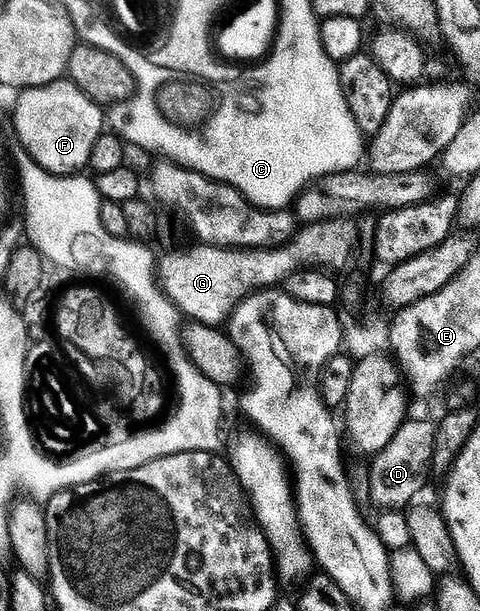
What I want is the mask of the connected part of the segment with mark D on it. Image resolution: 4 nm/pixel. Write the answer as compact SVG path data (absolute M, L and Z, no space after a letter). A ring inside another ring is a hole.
M407 420L395 438L373 458L374 466L370 469L370 497L379 506L379 510L405 510L411 503L417 502L422 496L422 488L426 480L432 476L431 465L434 452L437 451L438 426L434 421Z

